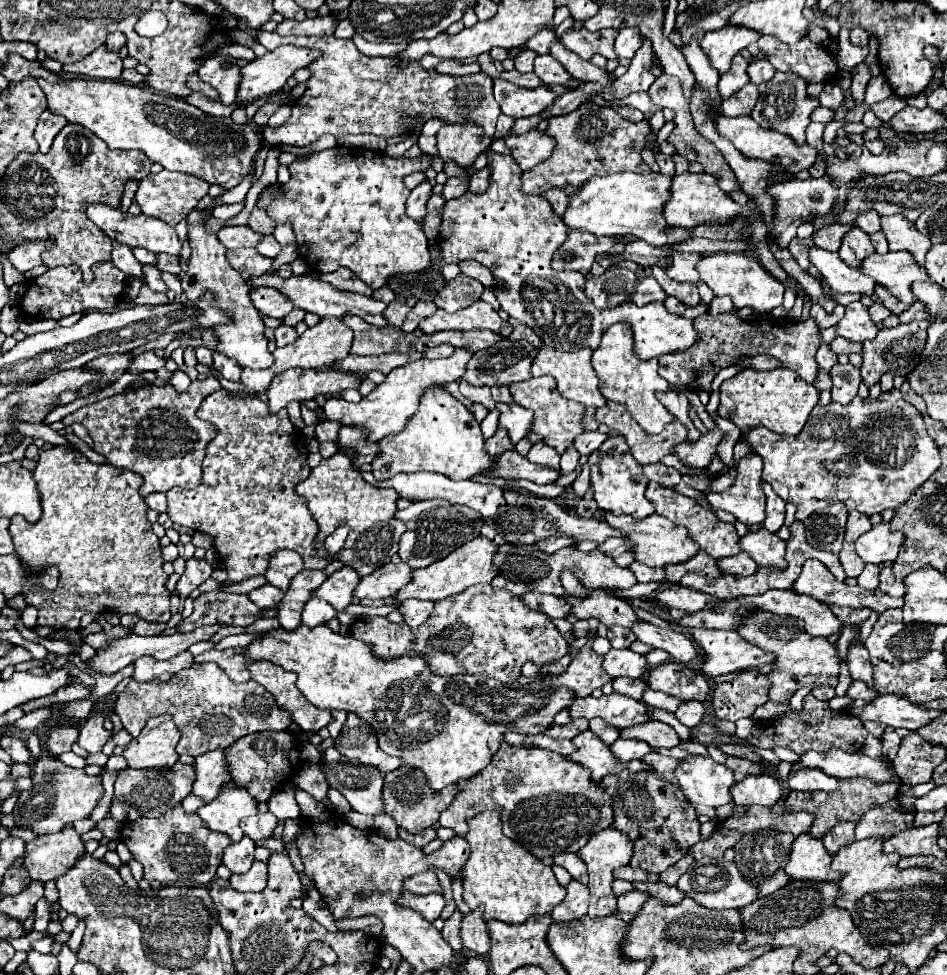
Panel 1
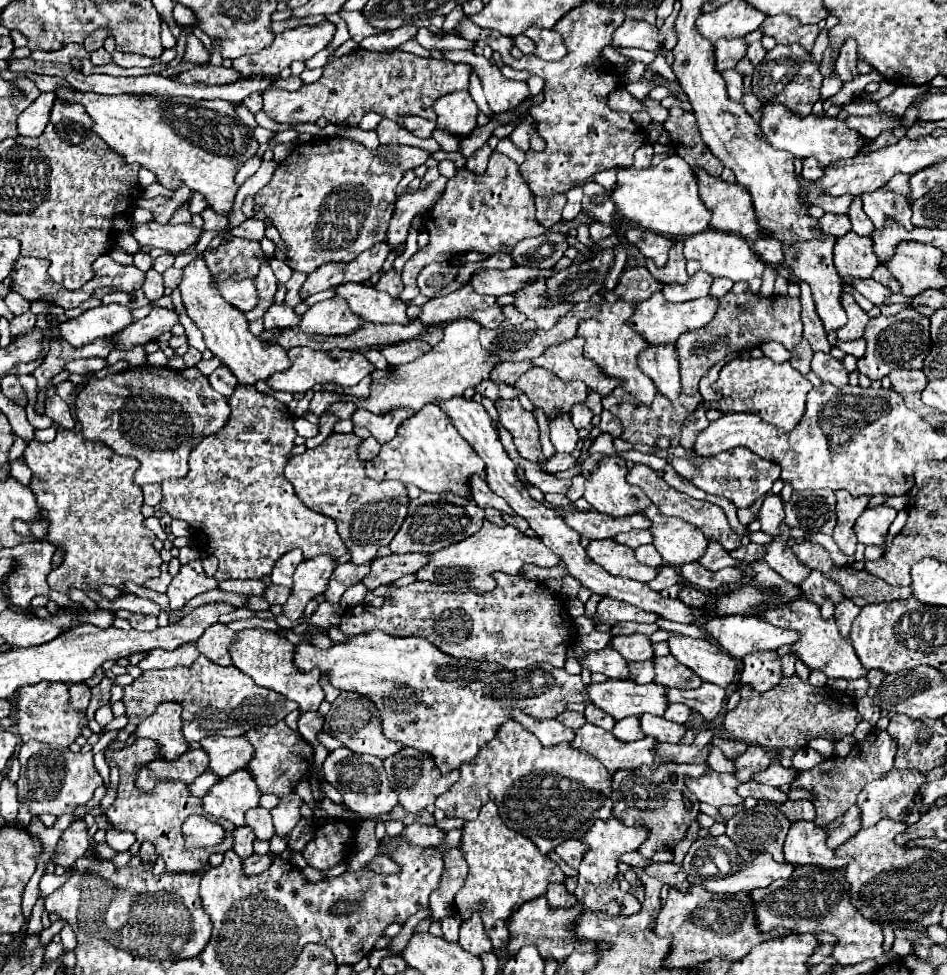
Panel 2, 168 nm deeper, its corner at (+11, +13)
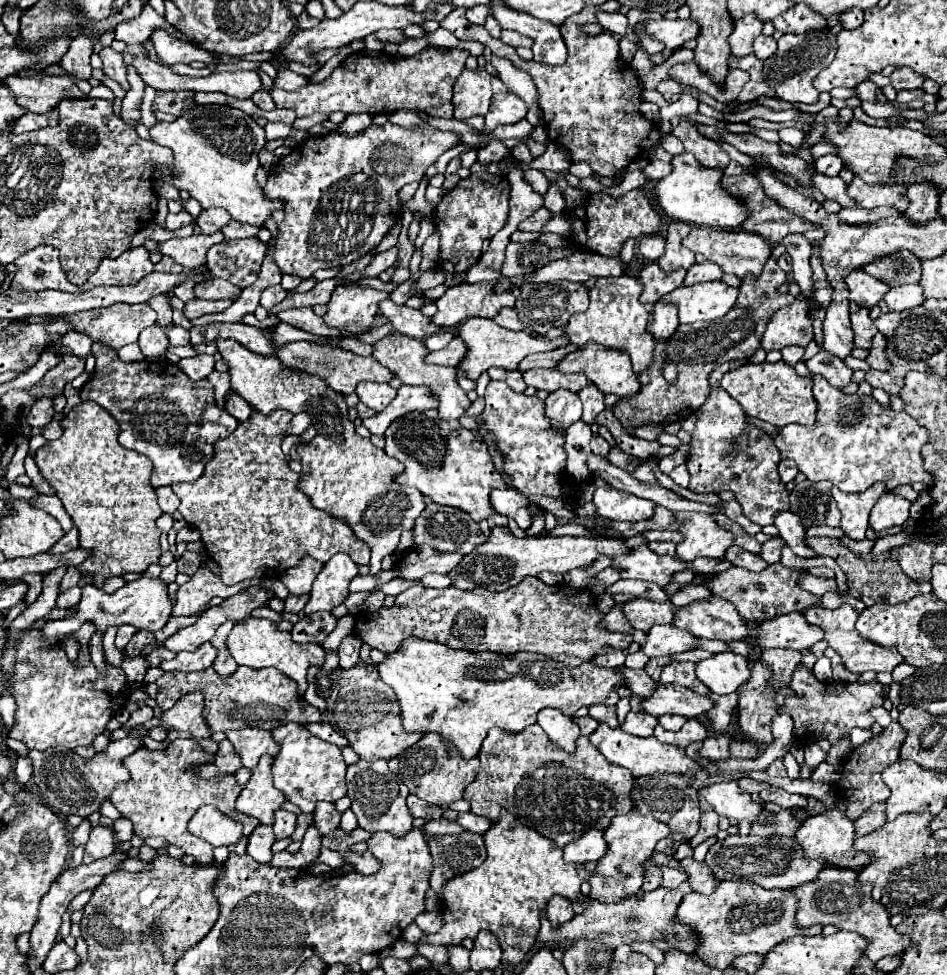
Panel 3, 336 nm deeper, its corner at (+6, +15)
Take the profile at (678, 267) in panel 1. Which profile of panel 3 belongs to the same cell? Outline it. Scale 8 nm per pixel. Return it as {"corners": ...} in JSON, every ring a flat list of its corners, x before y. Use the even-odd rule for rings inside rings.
{"corners":[[659,233,643,235,639,239,639,251,649,261,661,259,661,255,665,255,665,239,663,239,663,235,659,235]]}

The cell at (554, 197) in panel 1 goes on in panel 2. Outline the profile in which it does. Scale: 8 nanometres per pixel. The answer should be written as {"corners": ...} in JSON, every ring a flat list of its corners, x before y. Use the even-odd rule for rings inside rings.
{"corners":[[550,195,550,197,536,197,536,219,546,229,552,227,562,219,562,209,566,205,566,195]]}

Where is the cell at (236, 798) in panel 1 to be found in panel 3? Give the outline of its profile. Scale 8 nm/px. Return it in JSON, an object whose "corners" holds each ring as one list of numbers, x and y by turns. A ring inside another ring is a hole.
{"corners":[[269,755,259,759,259,765,251,771,251,779,243,787,235,803,235,809,239,813,255,817,265,825,273,823,273,811,279,809,285,801,283,793,273,787,273,779,269,773,271,761,273,759]]}

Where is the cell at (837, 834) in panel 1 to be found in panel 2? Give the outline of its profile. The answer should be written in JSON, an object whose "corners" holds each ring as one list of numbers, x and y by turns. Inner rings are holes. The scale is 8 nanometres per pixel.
{"corners":[[850,807,848,815,832,821,828,827,828,847,836,849,842,843,846,843,850,837,854,837,862,827,860,827,860,817,858,817,858,807]]}

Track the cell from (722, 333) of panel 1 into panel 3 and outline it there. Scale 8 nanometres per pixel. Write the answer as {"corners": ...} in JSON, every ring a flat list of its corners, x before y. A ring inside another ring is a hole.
{"corners":[[769,259,765,263,761,277,753,281,753,277,745,277,739,287,739,297,735,307,719,321,697,321,693,325,679,325,677,333,673,335,673,341,669,345,663,345,661,349,655,349,655,361,653,369,649,373,643,373,639,379,641,389,637,395,621,397,613,407,613,415,623,423,627,433,635,435,635,429,639,425,669,425,683,421,685,413,695,413,709,397,709,373,731,359,747,359,759,349,761,335,765,333,767,323,777,313,777,309,791,305,795,297,791,293,781,293,779,287,787,281,787,273,779,269,779,265],[665,357,673,357,679,367,679,381,677,385,669,385,661,377,661,361]]}

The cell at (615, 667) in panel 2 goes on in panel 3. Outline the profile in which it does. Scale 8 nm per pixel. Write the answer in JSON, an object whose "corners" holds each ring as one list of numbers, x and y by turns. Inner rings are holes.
{"corners":[[621,665,621,667,617,667,617,671,621,671,627,687,639,697,649,697,649,693,653,693,653,685,657,685,643,669,629,669,629,667]]}

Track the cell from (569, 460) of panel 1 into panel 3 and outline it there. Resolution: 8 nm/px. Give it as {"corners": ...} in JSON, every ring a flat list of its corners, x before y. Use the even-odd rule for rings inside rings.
{"corners":[[557,389,549,393,549,397,545,399,545,409,553,431,561,435,565,435,569,425,581,419,581,401,577,393,571,393,567,389]]}

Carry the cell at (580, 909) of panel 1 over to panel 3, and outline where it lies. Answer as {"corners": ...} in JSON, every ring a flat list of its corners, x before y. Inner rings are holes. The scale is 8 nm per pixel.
{"corners":[[553,895,547,903,547,911,549,911,549,921,553,921,553,925,559,925,563,921,569,921,575,913,571,907,571,901,561,897,561,895]]}

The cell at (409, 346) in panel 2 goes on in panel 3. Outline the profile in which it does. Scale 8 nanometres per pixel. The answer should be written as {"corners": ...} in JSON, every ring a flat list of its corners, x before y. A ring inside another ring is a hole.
{"corners":[[457,337,445,347,445,349,439,349,439,351,429,351,425,355,425,361,427,363,435,363,435,365,457,365,457,361,461,361,461,355,465,355,465,345,461,345,461,341,457,341]]}

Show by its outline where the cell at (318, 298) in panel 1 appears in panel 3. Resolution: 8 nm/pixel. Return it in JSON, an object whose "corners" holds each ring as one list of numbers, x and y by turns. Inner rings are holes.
{"corners":[[387,297,379,303,379,311,383,317,387,317,391,321,395,331,415,337,415,339,425,339,425,337,441,331,441,327,431,323,431,319,425,317,421,311,411,309,407,305,397,305,397,303,393,303,391,297]]}

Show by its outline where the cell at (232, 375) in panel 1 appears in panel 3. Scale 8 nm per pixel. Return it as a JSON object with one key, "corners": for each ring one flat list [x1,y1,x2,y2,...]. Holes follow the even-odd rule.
{"corners":[[229,391,225,395,225,411,231,413,237,421,245,421,245,419,249,419,253,409,237,391]]}

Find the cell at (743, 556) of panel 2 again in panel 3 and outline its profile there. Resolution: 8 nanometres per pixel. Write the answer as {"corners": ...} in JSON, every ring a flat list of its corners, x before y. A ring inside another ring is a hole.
{"corners":[[771,537,769,541,765,541,761,545,761,559,763,561,769,561,769,563,777,563,779,557,781,557,781,547,783,547,783,541,779,537]]}

